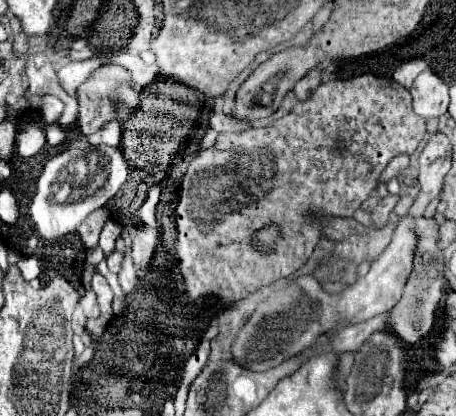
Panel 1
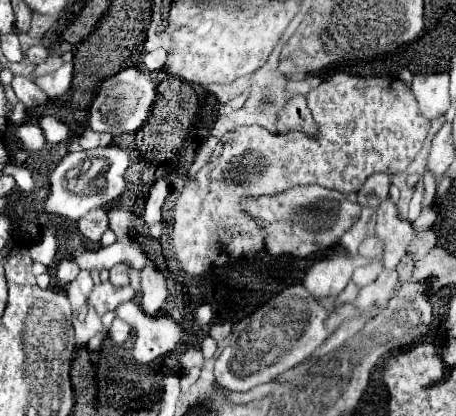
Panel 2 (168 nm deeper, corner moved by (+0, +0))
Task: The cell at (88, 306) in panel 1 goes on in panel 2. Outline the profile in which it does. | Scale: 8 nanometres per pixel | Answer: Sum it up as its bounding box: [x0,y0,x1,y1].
[89,283,119,315]

